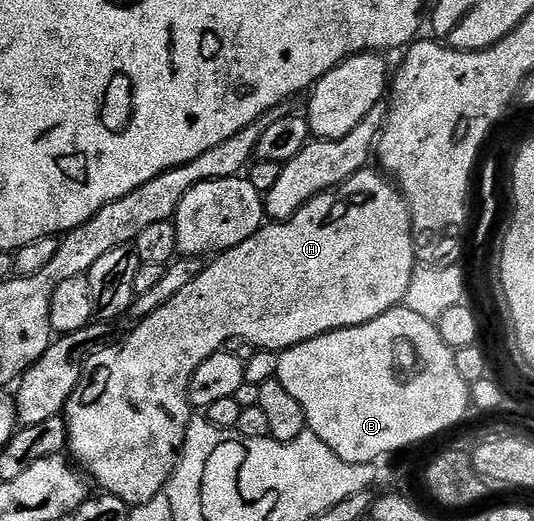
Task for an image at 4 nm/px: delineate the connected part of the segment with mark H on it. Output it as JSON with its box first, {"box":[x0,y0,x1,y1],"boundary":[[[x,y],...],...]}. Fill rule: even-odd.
{"box":[63,169,418,505],"boundary":[[[366,169],[355,173],[337,187],[332,187],[330,191],[324,191],[319,197],[307,201],[307,205],[303,205],[303,209],[299,209],[299,213],[295,213],[295,217],[291,217],[287,221],[266,222],[255,234],[247,237],[247,241],[235,245],[230,251],[220,252],[212,261],[206,262],[202,266],[199,277],[195,277],[195,281],[191,281],[191,285],[186,285],[181,292],[175,293],[175,297],[171,297],[171,301],[167,301],[167,305],[163,305],[163,309],[155,309],[155,313],[140,320],[140,323],[134,326],[137,328],[126,339],[124,336],[112,347],[105,347],[85,360],[83,381],[77,386],[75,393],[71,393],[63,412],[65,424],[69,426],[68,450],[73,451],[72,458],[75,460],[76,466],[96,486],[98,483],[101,486],[98,488],[102,492],[117,495],[124,503],[132,505],[151,501],[151,497],[162,494],[168,488],[169,478],[173,476],[173,471],[177,468],[177,460],[181,454],[181,448],[185,446],[185,434],[191,418],[189,402],[191,377],[195,373],[195,369],[199,369],[199,365],[203,365],[203,361],[207,361],[207,357],[211,357],[216,351],[229,345],[232,339],[246,339],[247,342],[254,343],[252,345],[254,348],[280,353],[287,350],[288,347],[294,347],[303,341],[311,341],[329,331],[338,331],[344,327],[358,327],[367,321],[375,321],[375,317],[404,304],[407,285],[411,285],[411,277],[418,262],[417,247],[413,244],[413,222],[409,216],[409,205],[400,190],[377,169]]]}

